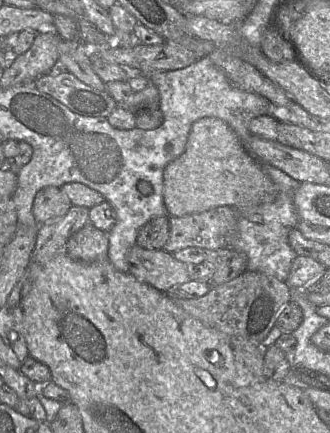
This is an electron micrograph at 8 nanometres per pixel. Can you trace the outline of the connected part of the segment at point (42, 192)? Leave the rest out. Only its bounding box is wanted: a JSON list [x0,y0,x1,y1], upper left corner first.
[33,186,71,225]

